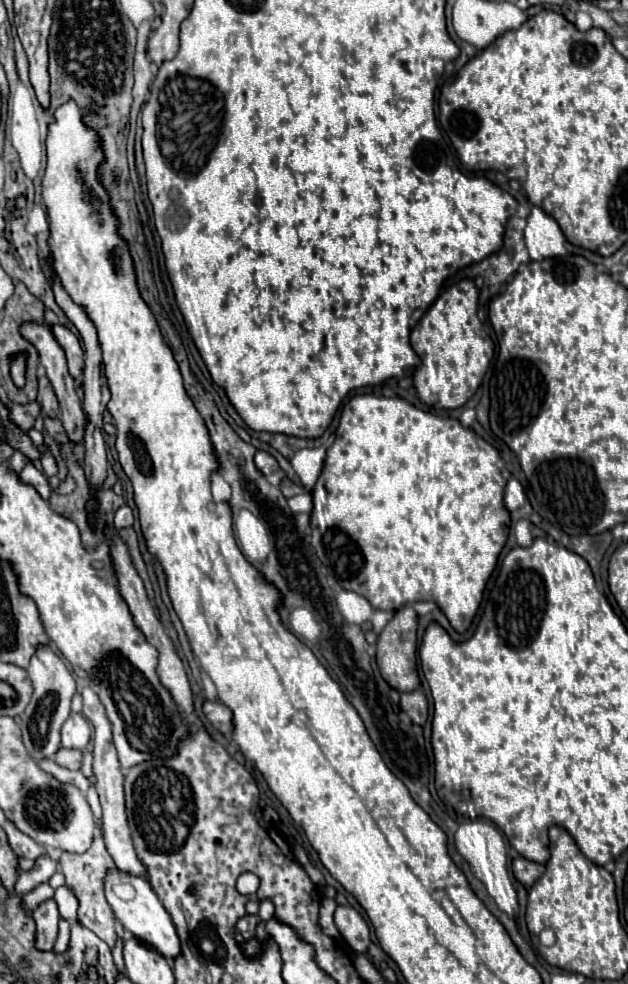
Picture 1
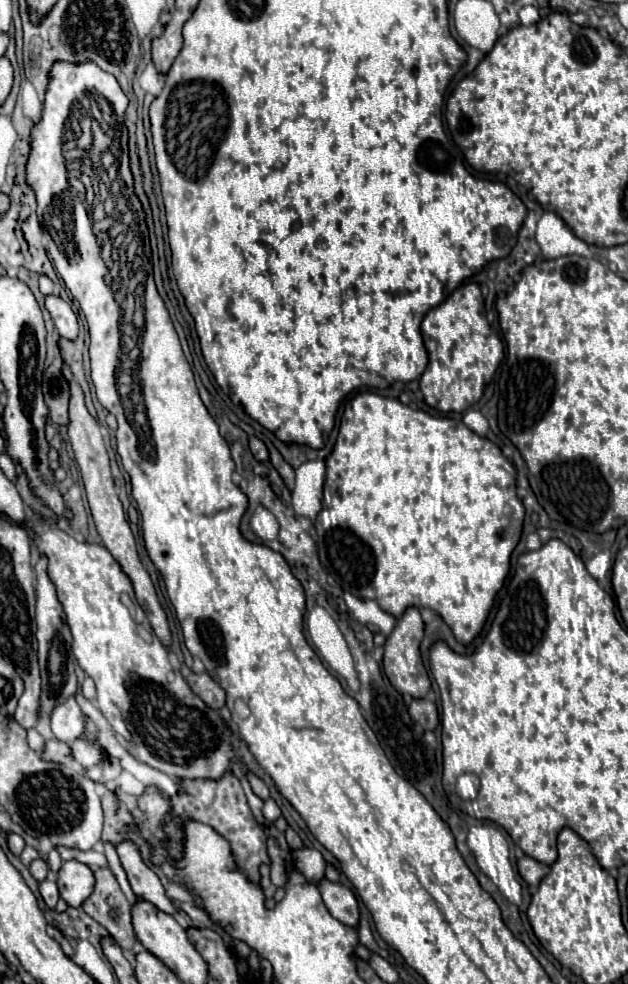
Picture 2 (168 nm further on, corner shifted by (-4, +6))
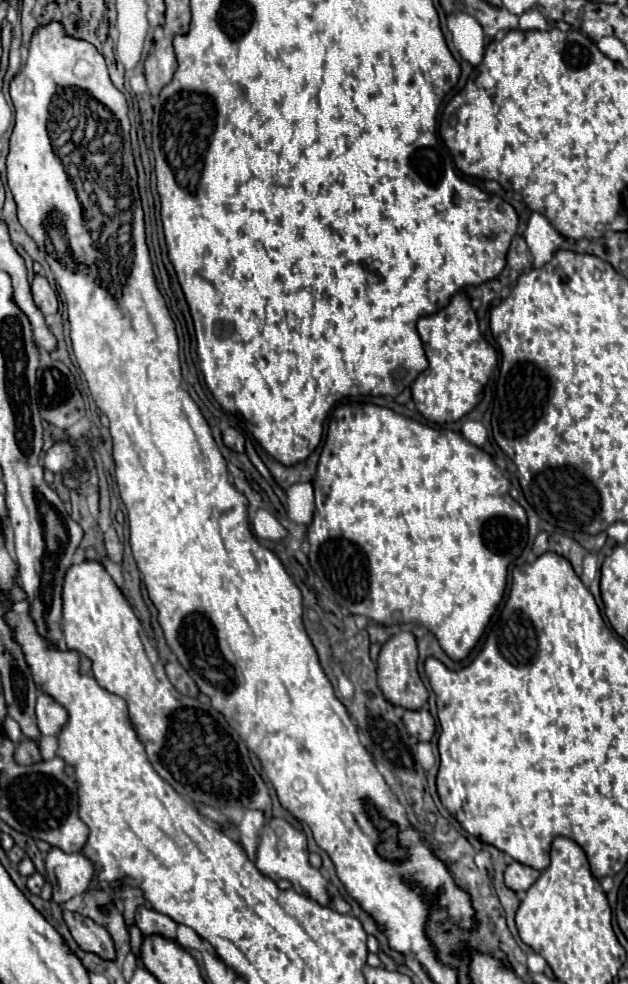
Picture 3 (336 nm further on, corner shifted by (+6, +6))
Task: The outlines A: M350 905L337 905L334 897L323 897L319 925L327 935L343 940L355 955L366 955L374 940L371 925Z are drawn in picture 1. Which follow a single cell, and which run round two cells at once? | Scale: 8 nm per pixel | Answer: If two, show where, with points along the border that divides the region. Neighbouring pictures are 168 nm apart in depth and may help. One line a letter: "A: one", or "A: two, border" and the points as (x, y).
A: two, border (337, 905), (333, 913), (333, 921), (340, 937)

